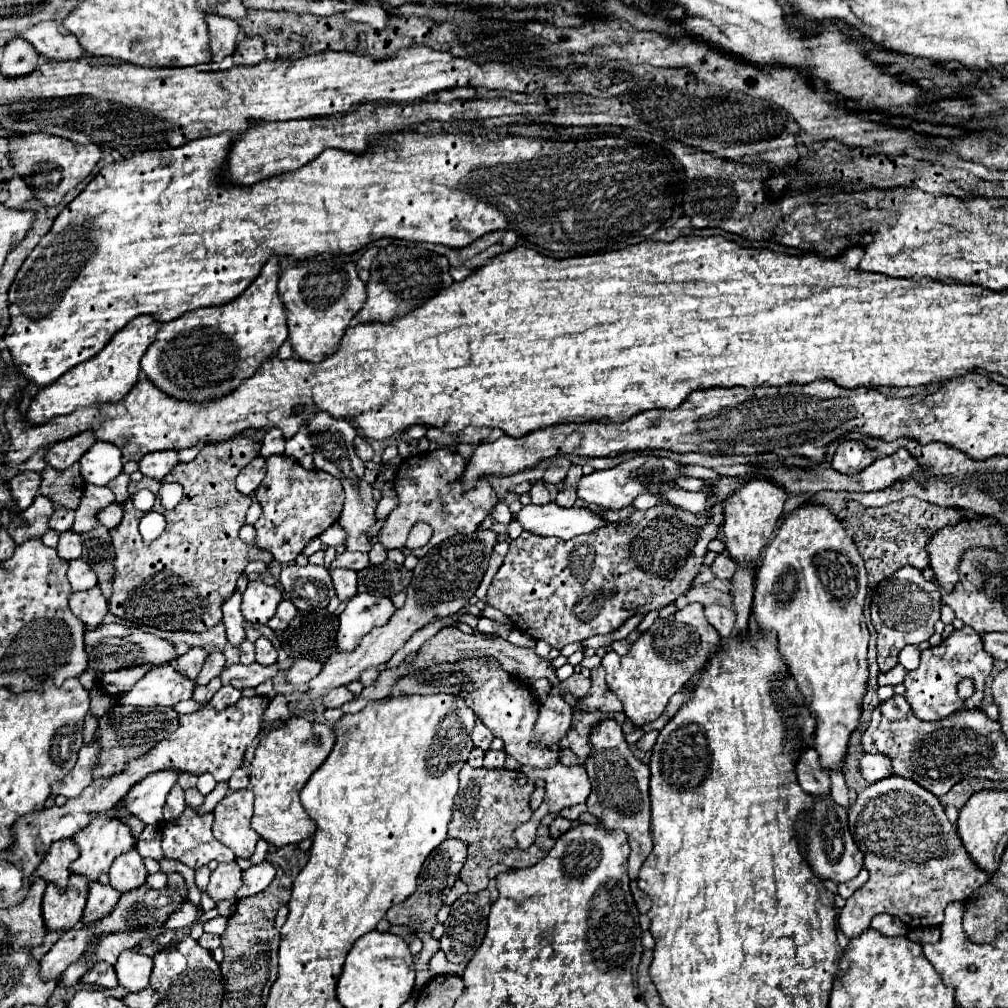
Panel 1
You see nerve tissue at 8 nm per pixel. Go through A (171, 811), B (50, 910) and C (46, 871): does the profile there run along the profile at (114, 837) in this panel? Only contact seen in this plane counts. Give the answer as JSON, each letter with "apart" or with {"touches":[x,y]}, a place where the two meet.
{"A":"apart","B":{"touches":[81,876]},"C":{"touches":[76,858]}}

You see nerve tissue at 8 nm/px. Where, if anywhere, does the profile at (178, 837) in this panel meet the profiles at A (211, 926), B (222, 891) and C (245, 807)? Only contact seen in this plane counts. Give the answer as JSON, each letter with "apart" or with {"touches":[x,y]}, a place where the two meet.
{"A":"apart","B":{"touches":[227,862]},"C":{"touches":[219,840]}}

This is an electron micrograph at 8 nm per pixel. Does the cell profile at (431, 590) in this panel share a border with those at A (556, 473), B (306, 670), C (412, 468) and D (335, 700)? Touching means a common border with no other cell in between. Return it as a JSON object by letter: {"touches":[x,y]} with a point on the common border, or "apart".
{"A":"apart","B":{"touches":[317,675]},"C":{"touches":[448,538]},"D":{"touches":[331,689]}}

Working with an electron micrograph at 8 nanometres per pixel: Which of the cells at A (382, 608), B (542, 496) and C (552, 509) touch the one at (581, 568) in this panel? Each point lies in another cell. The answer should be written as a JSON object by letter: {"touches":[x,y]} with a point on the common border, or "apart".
{"A":"apart","B":"apart","C":{"touches":[564,538]}}

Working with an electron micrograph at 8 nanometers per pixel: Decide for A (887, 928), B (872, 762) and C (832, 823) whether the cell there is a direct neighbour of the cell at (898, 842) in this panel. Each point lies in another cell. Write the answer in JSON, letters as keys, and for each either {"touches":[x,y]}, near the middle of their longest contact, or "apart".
{"A":{"touches":[893,916]},"B":{"touches":[879,780]},"C":{"touches":[854,840]}}

